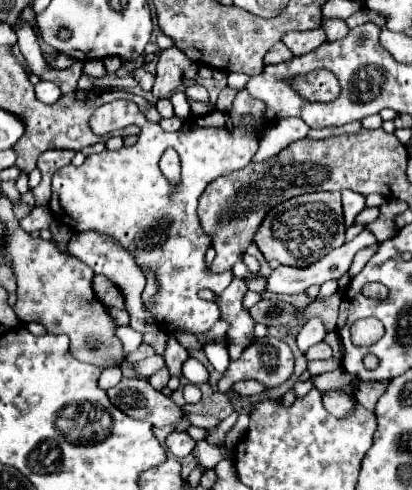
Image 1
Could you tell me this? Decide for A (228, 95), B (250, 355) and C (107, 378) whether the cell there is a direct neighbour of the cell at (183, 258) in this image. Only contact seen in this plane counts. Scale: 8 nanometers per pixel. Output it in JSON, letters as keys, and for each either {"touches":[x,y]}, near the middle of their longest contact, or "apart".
{"A":{"touches":[221,111]},"B":"apart","C":"apart"}

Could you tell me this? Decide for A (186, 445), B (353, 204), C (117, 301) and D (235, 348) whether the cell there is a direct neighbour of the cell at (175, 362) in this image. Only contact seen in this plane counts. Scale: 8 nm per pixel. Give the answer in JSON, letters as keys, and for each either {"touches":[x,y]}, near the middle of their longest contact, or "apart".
{"A":"apart","B":"apart","C":"apart","D":"apart"}

